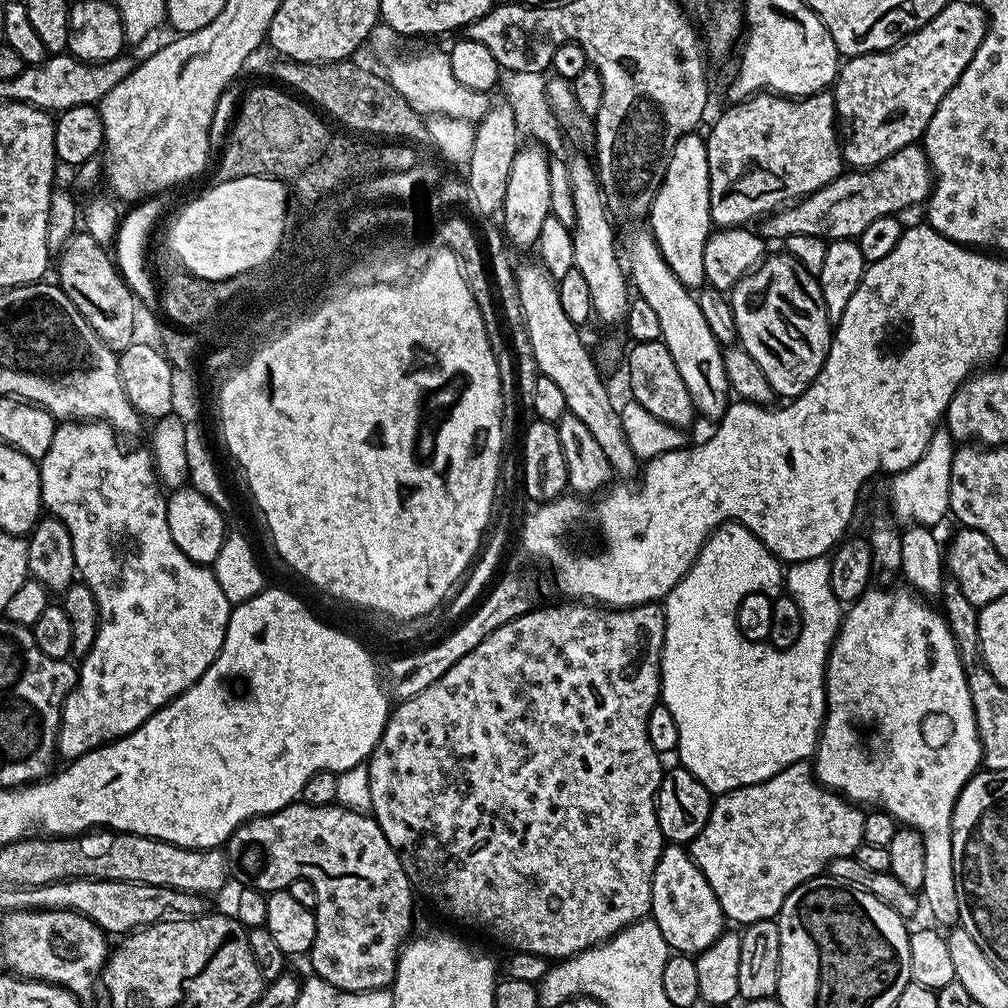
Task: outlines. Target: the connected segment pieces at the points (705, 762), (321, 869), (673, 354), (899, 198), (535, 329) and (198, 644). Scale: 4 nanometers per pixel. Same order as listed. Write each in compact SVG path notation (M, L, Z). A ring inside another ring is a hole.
M735 522L721 524L719 528L712 529L712 535L708 537L707 542L702 546L702 550L692 561L690 570L668 591L667 597L662 604L664 609L664 649L660 655L660 694L662 704L668 707L668 712L672 715L673 722L676 723L676 744L680 747L679 763L686 770L690 770L690 774L694 774L694 778L698 778L698 782L702 782L702 786L706 786L708 791L713 794L723 794L735 788L745 788L751 784L766 782L770 778L774 778L774 774L778 774L786 766L807 761L815 753L820 739L820 730L824 727L824 710L826 707L824 699L824 668L828 664L828 655L832 649L832 644L836 641L836 636L840 632L840 621L842 619L842 601L837 598L830 586L829 557L825 555L810 558L809 560L797 560L789 567L792 568L788 572L789 578L800 587L800 596L795 597L795 602L800 607L800 613L802 614L802 634L798 638L798 642L794 642L794 646L773 648L767 642L747 640L736 625L738 602L742 602L742 598L746 598L746 594L765 591L764 556L766 557L764 543L746 525Z
M293 802L285 806L282 810L278 810L277 812L271 812L269 816L255 816L252 820L247 820L244 824L239 824L239 826L234 830L234 834L229 838L228 843L226 845L226 855L228 858L228 871L231 873L233 877L236 876L241 881L239 882L241 885L257 888L259 892L269 893L269 892L279 892L281 890L287 890L290 885L292 885L293 880L309 880L311 884L315 884L316 886L316 895L318 897L316 901L315 911L319 913L321 917L324 916L337 916L340 920L324 920L324 918L317 919L316 922L316 937L314 938L314 942L312 943L312 951L310 953L310 959L312 959L312 968L317 977L326 981L330 986L334 986L335 988L339 988L341 992L375 992L377 990L384 990L391 985L392 980L396 977L396 957L401 948L404 947L406 941L409 939L410 933L408 931L412 928L412 896L414 897L414 889L412 884L408 880L408 875L406 874L406 870L402 866L402 862L398 858L398 854L395 850L390 846L390 842L386 842L386 834L382 834L382 830L380 829L380 823L377 822L375 816L369 814L368 812L355 812L353 808L341 808L339 804L327 804L326 806L314 806L313 804L305 804L303 802Z
M644 230L629 238L626 272L635 295L658 314L658 326L662 326L660 340L670 350L670 358L674 358L674 366L678 366L686 390L690 390L695 411L711 422L719 421L730 403L722 345L710 334L710 325L702 314L702 306L698 306L693 289L678 282L666 258L662 258L662 250L658 250L651 231Z
M919 143L907 144L902 150L890 154L881 164L875 168L867 170L844 170L838 178L834 178L826 186L822 186L817 192L803 197L779 210L763 217L759 221L758 231L765 241L782 242L794 234L810 234L814 238L822 238L826 242L833 240L856 240L870 226L870 222L875 222L883 216L894 216L904 214L907 208L912 208L915 204L923 205L932 194L933 175L928 167L928 156L924 153L923 147Z
M539 262L519 265L516 268L516 281L520 291L520 309L524 315L524 325L539 375L543 379L545 376L552 380L553 386L560 391L560 396L568 407L565 409L571 415L577 416L586 425L586 430L590 430L590 435L597 440L598 446L602 446L613 473L620 478L635 477L638 461L634 450L630 450L630 442L626 442L620 408L612 405L612 396L600 377L601 369L580 337L581 329L574 322L570 322L570 318L566 318L566 310L562 310L562 301L559 300L556 289L557 281L553 280Z
M60 422L56 425L54 439L50 441L50 450L38 461L40 466L40 503L51 515L58 517L70 530L70 538L74 542L74 562L79 579L87 584L88 589L96 595L98 610L100 611L100 629L94 638L94 646L88 655L83 657L78 668L76 684L64 699L64 709L60 711L60 732L56 736L56 746L61 757L65 761L77 760L82 754L86 754L92 748L98 748L128 736L138 726L142 726L160 708L165 708L176 696L180 696L202 674L206 674L208 667L218 658L222 650L222 642L226 638L226 626L232 613L234 605L222 594L222 586L218 586L218 578L211 567L203 564L195 564L170 538L170 526L166 522L166 510L168 502L165 493L160 493L161 485L157 483L158 476L154 471L154 461L151 451L136 448L133 452L127 452L118 439L118 434L113 430L111 424L103 422Z

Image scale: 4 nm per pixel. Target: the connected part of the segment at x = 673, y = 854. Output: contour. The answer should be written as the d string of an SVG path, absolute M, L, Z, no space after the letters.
M665 843L660 851L658 862L654 866L652 875L652 889L650 890L652 906L651 919L656 921L658 930L662 930L662 938L666 938L669 949L676 954L699 954L705 952L714 941L726 930L726 917L714 890L710 890L710 882L698 870L696 863L692 861L691 851L682 844Z

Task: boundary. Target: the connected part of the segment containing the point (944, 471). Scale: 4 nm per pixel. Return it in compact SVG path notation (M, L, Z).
M937 427L920 461L891 477L892 485L888 488L888 496L892 499L890 508L897 521L911 522L913 525L936 526L944 515L946 517L949 515L950 466L953 451L954 441L947 427Z

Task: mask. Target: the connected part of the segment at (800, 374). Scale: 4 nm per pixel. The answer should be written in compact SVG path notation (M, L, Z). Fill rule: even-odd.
M777 252L777 256L765 255L751 272L741 278L732 287L730 299L739 347L744 348L750 358L758 362L758 366L762 366L762 374L766 374L766 382L770 382L777 397L795 398L808 389L812 379L822 370L824 359L828 357L828 347L832 345L834 328L826 314L826 302L822 298L819 279L811 276L806 266L802 266L802 262L787 252Z

